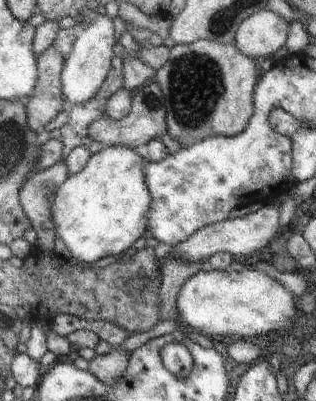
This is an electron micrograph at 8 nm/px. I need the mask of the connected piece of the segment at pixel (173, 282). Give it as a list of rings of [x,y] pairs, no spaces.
[[[167,256],[159,264],[164,281],[161,287],[161,321],[165,321],[171,319],[176,312],[177,297],[183,285],[207,268],[207,259],[190,261]]]

